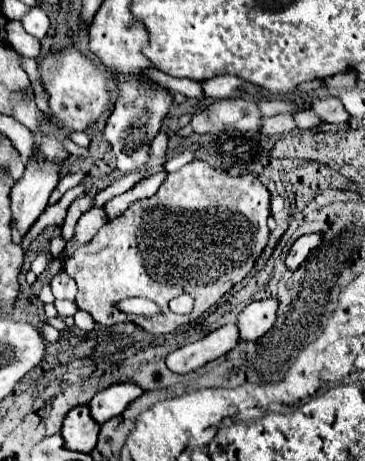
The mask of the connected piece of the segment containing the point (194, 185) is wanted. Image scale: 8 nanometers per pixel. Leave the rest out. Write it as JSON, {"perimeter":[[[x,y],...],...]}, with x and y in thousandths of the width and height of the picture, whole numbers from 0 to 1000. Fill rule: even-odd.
{"perimeter":[[[526,349],[504,358],[493,371],[455,384],[427,423],[362,440],[329,471],[290,479],[247,527],[219,531],[175,562],[175,588],[214,618],[208,662],[225,675],[241,675],[274,705],[362,696],[416,727],[471,722],[499,701],[515,701],[570,675],[625,627],[690,588],[734,523],[734,449],[734,410],[707,393],[707,384],[630,384],[564,349]],[[499,636],[532,649],[532,670],[521,683],[482,683],[460,670],[460,653]],[[340,644],[416,649],[438,662],[444,683],[422,692],[334,683],[318,670],[318,653]]]}

